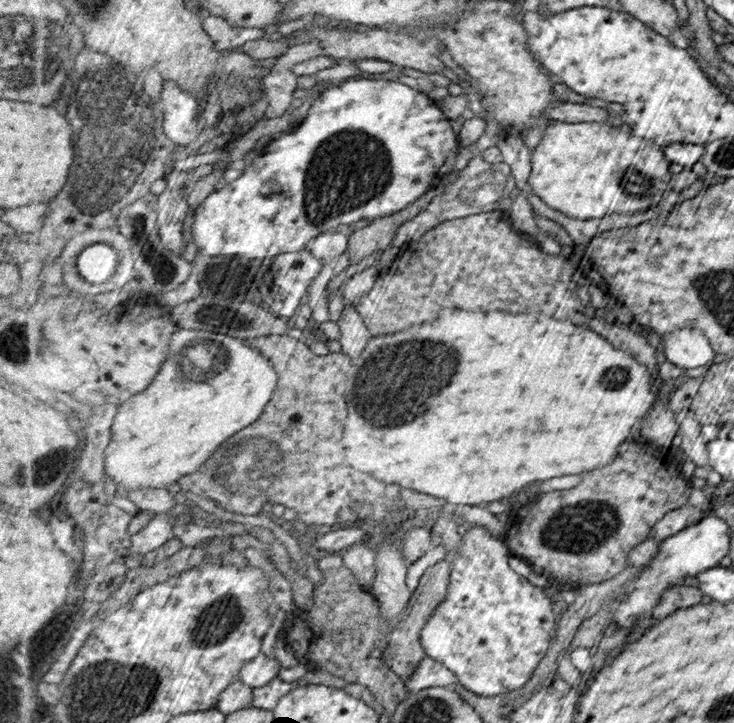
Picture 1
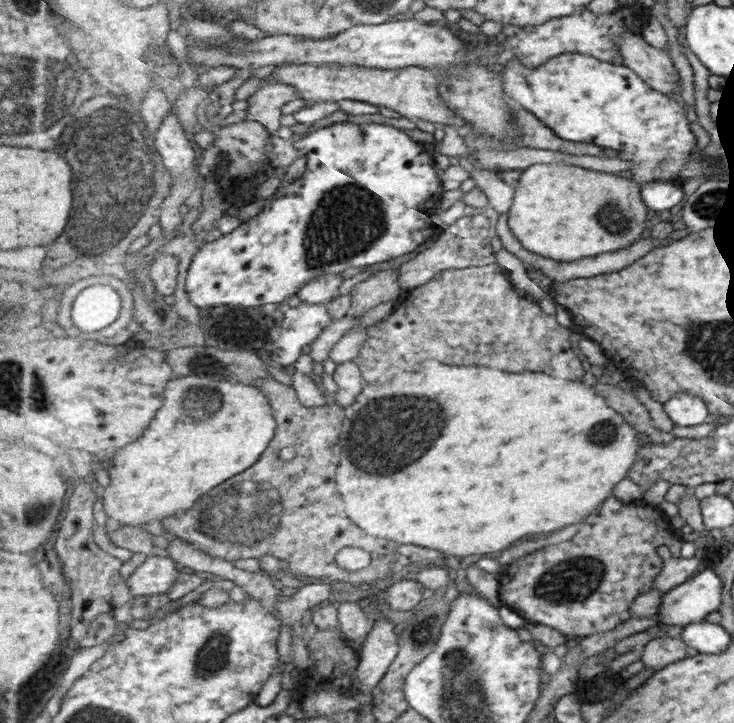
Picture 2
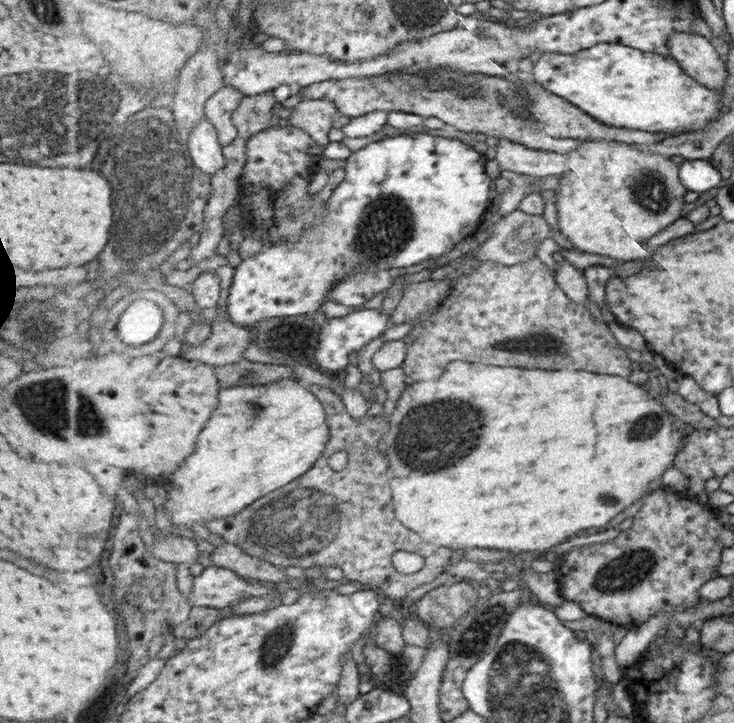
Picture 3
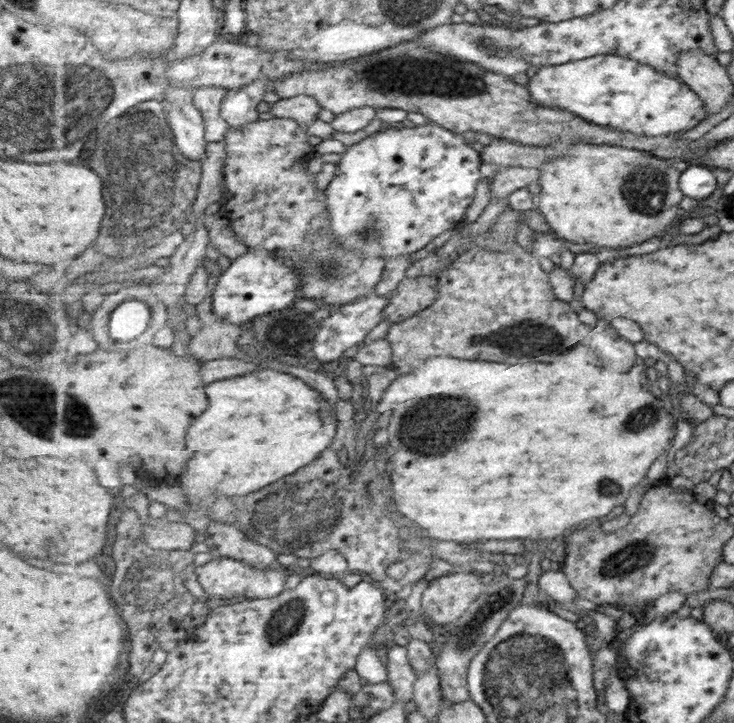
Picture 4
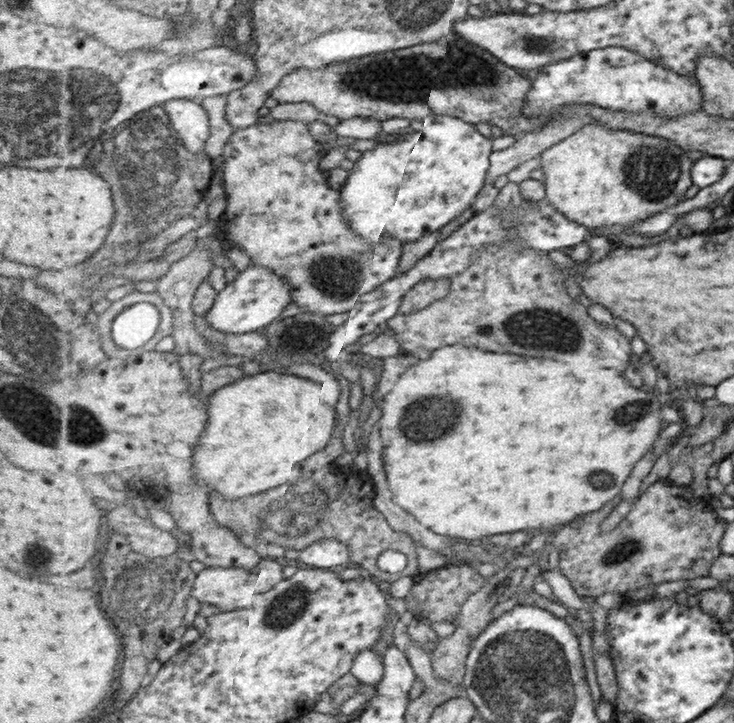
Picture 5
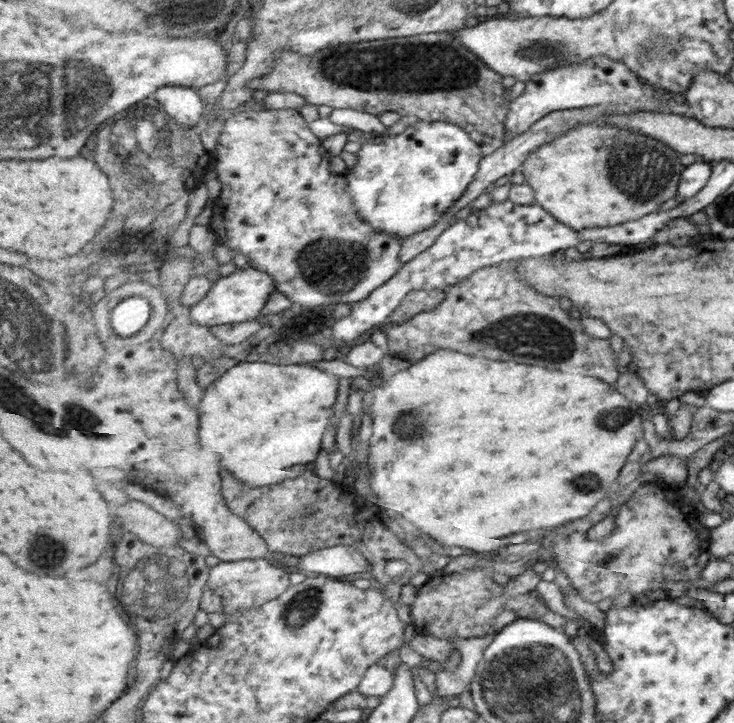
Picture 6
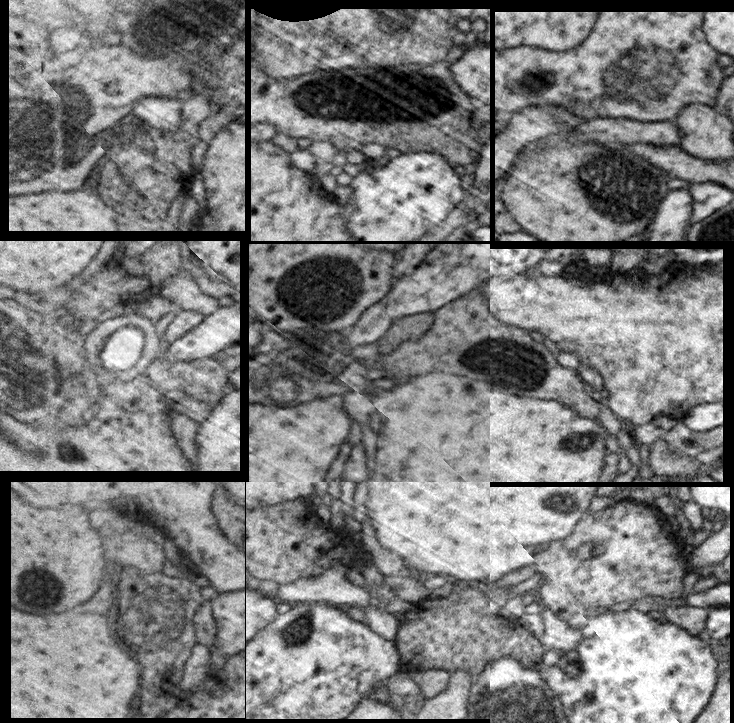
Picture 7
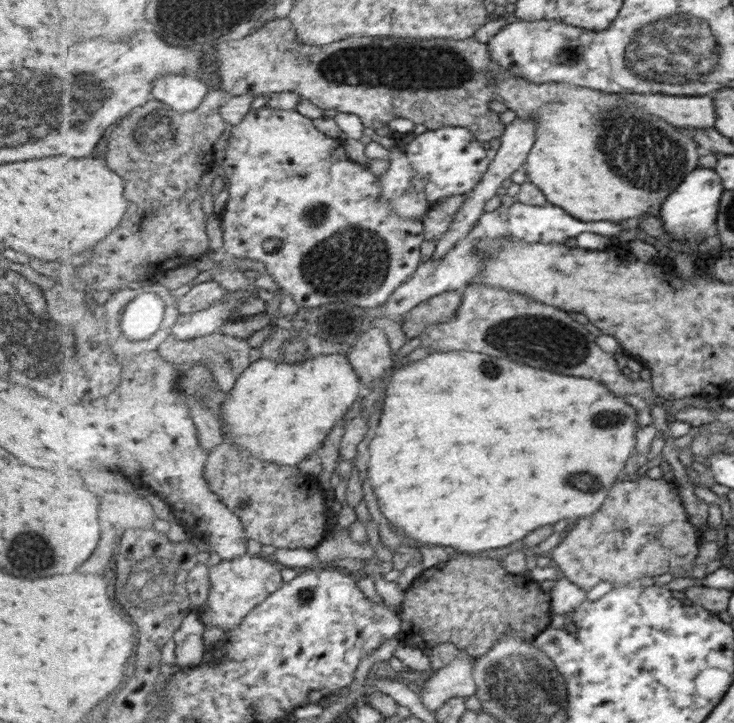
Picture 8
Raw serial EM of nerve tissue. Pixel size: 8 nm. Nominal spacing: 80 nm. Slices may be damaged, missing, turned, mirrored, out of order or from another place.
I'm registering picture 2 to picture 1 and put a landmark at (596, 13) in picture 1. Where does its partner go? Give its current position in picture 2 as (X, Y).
(581, 59)

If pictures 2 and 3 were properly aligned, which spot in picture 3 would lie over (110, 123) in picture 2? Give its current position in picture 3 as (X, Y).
(145, 138)

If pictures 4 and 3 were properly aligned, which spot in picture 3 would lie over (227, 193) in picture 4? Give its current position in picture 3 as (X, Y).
(240, 198)

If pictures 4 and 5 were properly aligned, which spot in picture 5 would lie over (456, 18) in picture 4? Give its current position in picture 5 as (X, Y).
(466, 8)

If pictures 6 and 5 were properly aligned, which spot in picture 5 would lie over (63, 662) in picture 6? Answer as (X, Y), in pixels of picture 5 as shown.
(51, 668)

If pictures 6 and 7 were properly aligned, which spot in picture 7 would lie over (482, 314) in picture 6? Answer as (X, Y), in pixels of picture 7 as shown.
(467, 336)

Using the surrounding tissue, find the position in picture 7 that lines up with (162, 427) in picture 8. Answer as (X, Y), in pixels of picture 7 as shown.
(147, 456)

